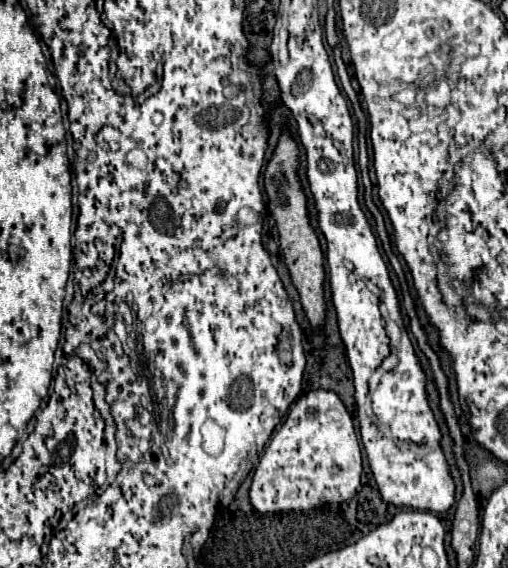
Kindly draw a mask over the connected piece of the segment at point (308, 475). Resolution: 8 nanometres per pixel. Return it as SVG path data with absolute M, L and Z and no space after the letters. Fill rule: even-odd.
M328 390L306 392L292 406L286 422L276 430L268 448L260 456L260 462L252 476L250 504L260 512L286 512L286 510L308 510L320 504L342 504L350 500L361 485L362 454L352 418L342 400Z

